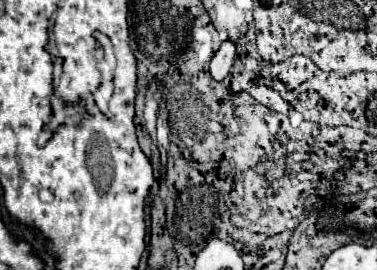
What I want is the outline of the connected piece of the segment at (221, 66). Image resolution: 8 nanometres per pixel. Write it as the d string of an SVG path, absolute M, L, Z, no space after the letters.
M225 39L221 43L221 47L217 49L217 53L213 55L209 67L211 67L211 75L213 79L221 81L223 77L227 77L229 67L233 65L233 57L235 57L235 43L231 39Z

